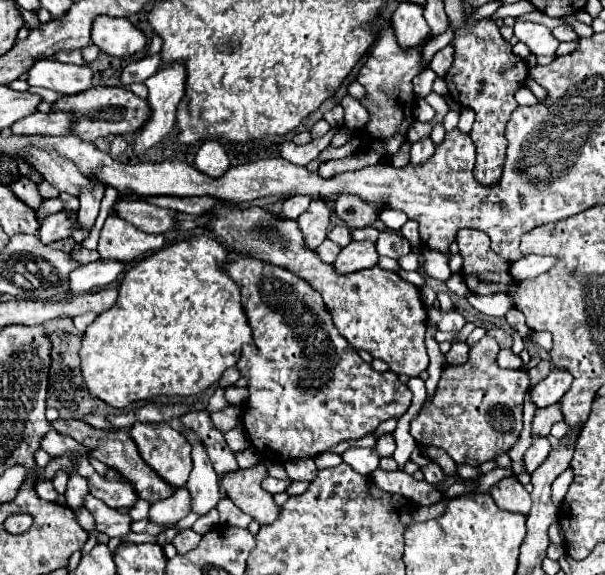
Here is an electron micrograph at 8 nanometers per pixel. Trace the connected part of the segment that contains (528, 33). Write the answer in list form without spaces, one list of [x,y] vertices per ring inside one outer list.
[[[517,19],[513,29],[515,29],[515,37],[519,41],[523,41],[531,49],[531,53],[555,57],[555,49],[559,45],[559,41],[551,35],[551,31],[547,27],[533,23],[533,21]]]

